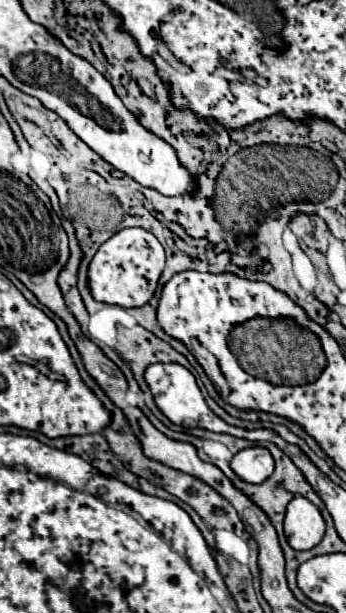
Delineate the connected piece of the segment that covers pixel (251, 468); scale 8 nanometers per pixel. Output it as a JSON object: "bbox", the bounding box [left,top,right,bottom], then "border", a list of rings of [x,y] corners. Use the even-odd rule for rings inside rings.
{"bbox":[231,447,273,483],"border":[[[249,447],[233,455],[231,469],[245,483],[263,483],[273,473],[273,457],[263,447]]]}

